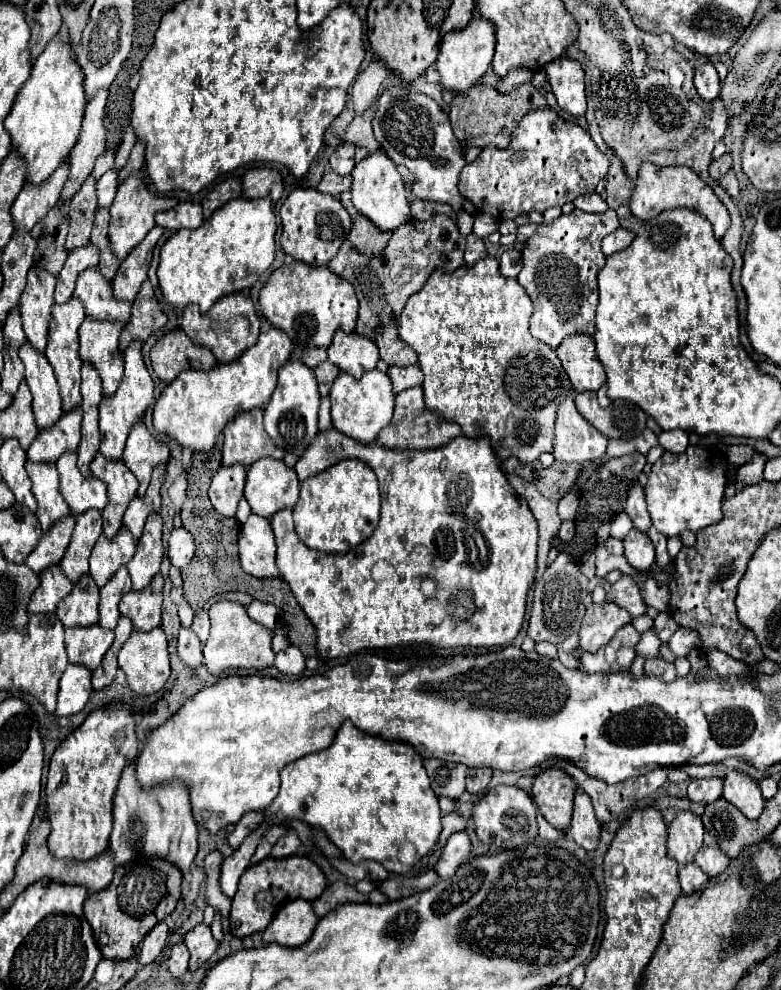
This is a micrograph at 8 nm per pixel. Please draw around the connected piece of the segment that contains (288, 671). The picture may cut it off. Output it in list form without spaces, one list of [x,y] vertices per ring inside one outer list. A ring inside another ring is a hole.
[[[289,645],[275,655],[275,667],[285,675],[299,675],[305,669],[305,657],[299,647]]]

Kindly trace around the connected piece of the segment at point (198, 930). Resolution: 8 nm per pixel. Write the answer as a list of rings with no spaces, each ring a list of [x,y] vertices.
[[[199,923],[195,929],[191,929],[185,935],[185,945],[187,945],[189,953],[191,953],[191,961],[189,961],[191,971],[199,969],[217,951],[217,941],[213,939],[211,929],[207,925],[203,925],[203,923]]]

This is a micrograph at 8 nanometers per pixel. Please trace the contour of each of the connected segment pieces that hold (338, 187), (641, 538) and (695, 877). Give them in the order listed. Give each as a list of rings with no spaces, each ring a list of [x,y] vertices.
[[[327,169],[323,173],[323,177],[321,177],[319,185],[317,185],[317,189],[321,193],[329,193],[329,195],[335,195],[335,197],[339,193],[343,193],[343,191],[349,191],[349,187],[351,187],[351,175],[337,175],[331,169]]]
[[[631,529],[629,535],[625,537],[625,559],[629,565],[637,571],[647,571],[655,563],[655,547],[647,533]]]
[[[687,863],[679,869],[679,881],[681,881],[683,893],[689,895],[691,891],[697,891],[705,881],[709,881],[709,877],[705,871],[701,871],[697,863]]]

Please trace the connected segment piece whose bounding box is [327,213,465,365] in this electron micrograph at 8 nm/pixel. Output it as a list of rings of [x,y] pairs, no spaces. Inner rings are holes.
[[[437,213],[427,221],[407,221],[397,227],[381,251],[381,255],[365,257],[361,255],[349,241],[343,243],[339,253],[327,263],[331,271],[345,277],[357,293],[359,299],[359,319],[357,319],[357,333],[367,335],[379,347],[381,359],[387,365],[413,365],[417,363],[417,353],[413,347],[403,343],[397,335],[399,329],[399,315],[407,303],[407,299],[417,293],[431,271],[455,271],[463,265],[463,251],[465,251],[465,237],[459,233],[455,221],[449,215]]]

